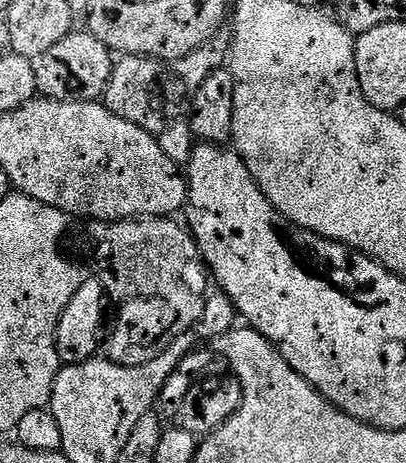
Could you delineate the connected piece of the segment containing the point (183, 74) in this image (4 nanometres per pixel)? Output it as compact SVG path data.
M216 44L202 45L187 58L179 59L180 70L175 70L175 65L159 58L149 58L143 54L130 54L120 61L112 67L110 80L102 91L102 101L118 116L145 128L159 128L172 118L181 117L186 110L186 100L195 95L205 76L222 66Z

